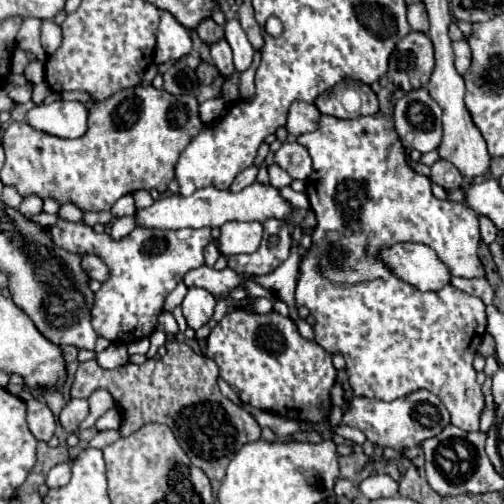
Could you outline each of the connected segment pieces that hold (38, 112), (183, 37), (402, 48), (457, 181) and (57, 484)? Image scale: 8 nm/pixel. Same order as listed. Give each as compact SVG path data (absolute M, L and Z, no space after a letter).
M56 100L52 104L38 104L26 114L28 124L44 134L58 138L80 138L86 132L88 110L80 102Z
M162 12L158 34L156 34L156 50L154 50L154 64L160 66L168 60L178 60L188 56L192 50L192 40L188 30L178 24L178 20L170 12Z
M410 32L404 36L390 56L388 78L404 92L424 88L434 68L434 48L426 34Z
M438 160L438 162L432 166L430 178L432 178L434 184L442 186L444 190L460 188L460 186L462 186L462 180L464 180L462 174L460 174L460 170L458 170L454 164L446 162L446 160Z
M64 462L64 464L58 464L54 466L48 476L46 476L46 486L48 488L62 488L64 484L68 484L70 480L70 464Z

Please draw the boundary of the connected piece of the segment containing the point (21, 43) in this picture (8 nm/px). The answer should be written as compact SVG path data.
M24 18L22 28L16 36L16 44L24 52L32 52L40 62L46 62L46 52L40 44L40 24L42 22L38 18Z

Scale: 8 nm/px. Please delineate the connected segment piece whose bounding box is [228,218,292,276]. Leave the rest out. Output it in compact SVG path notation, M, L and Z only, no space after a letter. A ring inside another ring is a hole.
M270 218L264 222L264 238L254 254L230 256L228 266L236 272L248 272L264 276L274 272L288 256L292 248L292 236L286 222Z

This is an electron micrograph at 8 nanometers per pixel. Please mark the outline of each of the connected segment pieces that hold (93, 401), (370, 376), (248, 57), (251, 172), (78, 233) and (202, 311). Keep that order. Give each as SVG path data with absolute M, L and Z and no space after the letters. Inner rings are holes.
M96 390L96 392L88 398L88 402L91 413L80 424L80 428L90 428L90 426L94 426L96 418L100 418L106 410L110 410L110 408L114 406L114 400L112 400L112 396L110 396L106 390Z
M378 112L354 120L322 116L320 128L310 134L300 134L296 142L302 144L312 156L314 172L306 182L306 194L318 220L312 234L312 248L306 254L308 258L314 258L316 264L312 264L312 260L308 260L306 256L300 262L296 304L306 306L316 318L316 342L330 354L344 356L354 396L394 400L426 388L442 400L442 404L450 412L450 420L454 426L466 432L476 432L480 412L484 408L484 394L482 386L476 382L472 358L482 342L482 336L486 334L486 312L482 300L460 292L454 286L436 292L420 292L416 286L396 278L378 260L378 250L384 246L392 246L398 242L418 242L430 244L438 258L450 268L450 274L466 278L484 276L482 262L476 254L480 244L476 212L472 212L472 208L468 208L466 204L438 200L432 194L430 178L416 174L408 164L408 158L404 154L406 150L400 144L394 120L388 114Z
M238 18L228 20L224 26L224 40L228 40L232 52L234 52L234 68L236 72L244 72L252 64L254 48L246 38L246 32L242 30Z
M250 166L250 168L242 170L242 172L236 176L236 180L232 182L230 192L240 192L240 190L244 190L246 186L254 184L254 182L256 182L256 174L258 174L258 168L256 168L256 166Z
M58 220L58 224L50 228L50 236L56 246L68 252L96 254L106 262L110 268L110 280L106 280L96 292L92 326L98 336L122 344L146 338L156 330L166 296L178 282L182 282L186 272L204 264L204 248L212 242L210 228L164 230L164 234L154 228L134 228L120 242L114 242L108 234L96 234L82 222L72 224L66 220Z
M188 288L188 294L182 302L182 310L184 310L184 318L188 326L194 330L204 326L212 318L214 306L216 306L216 298L208 290Z

